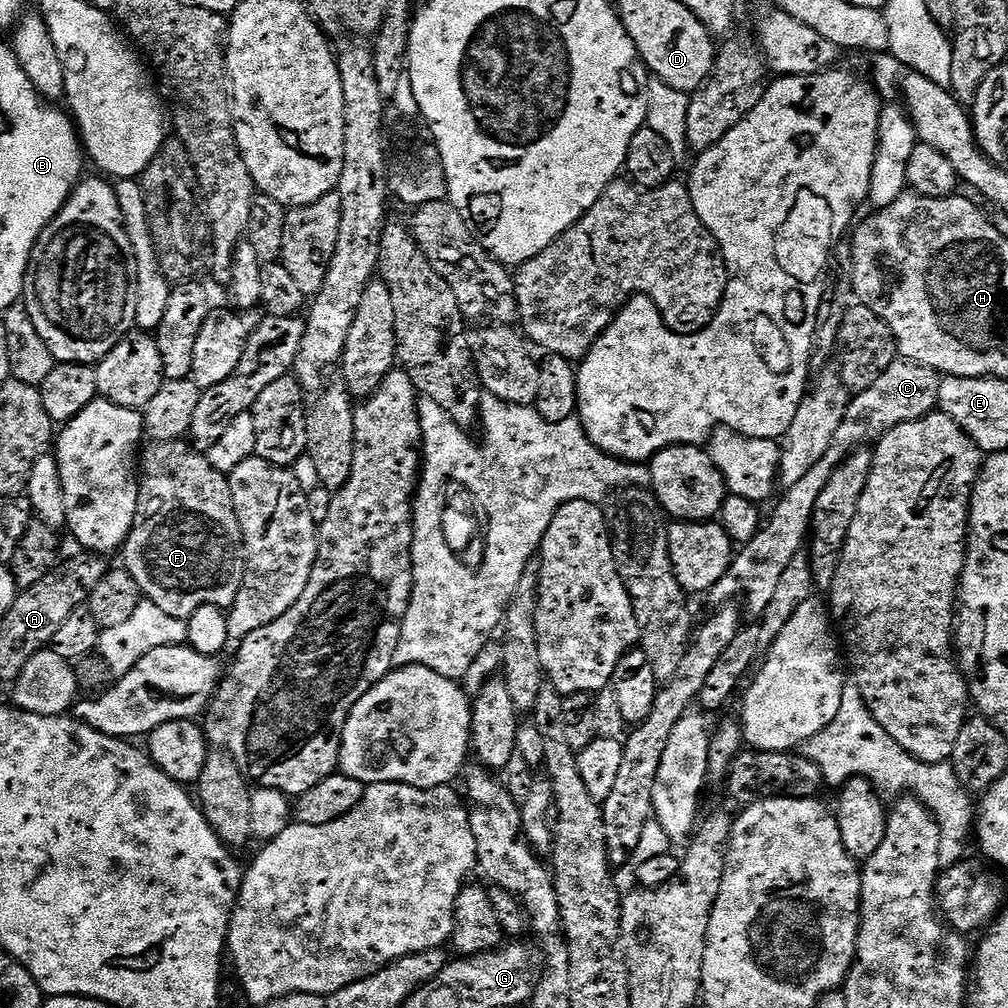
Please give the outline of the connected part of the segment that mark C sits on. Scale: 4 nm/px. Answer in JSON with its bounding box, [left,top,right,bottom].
[715,358,941,618]

